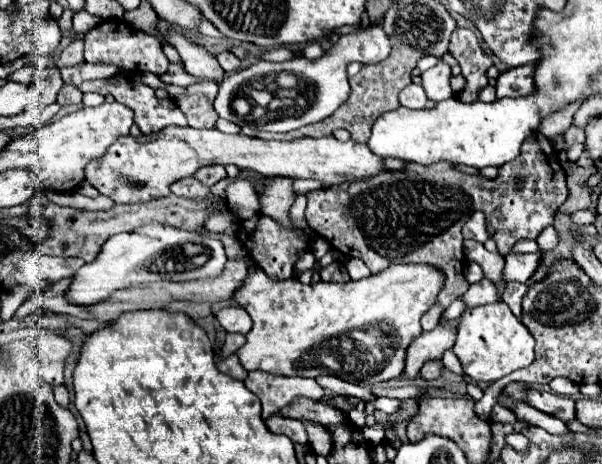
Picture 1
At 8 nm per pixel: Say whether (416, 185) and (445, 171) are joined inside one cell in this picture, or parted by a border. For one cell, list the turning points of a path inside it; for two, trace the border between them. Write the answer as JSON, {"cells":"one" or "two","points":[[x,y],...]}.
{"cells":"one","points":[[428,175]]}

